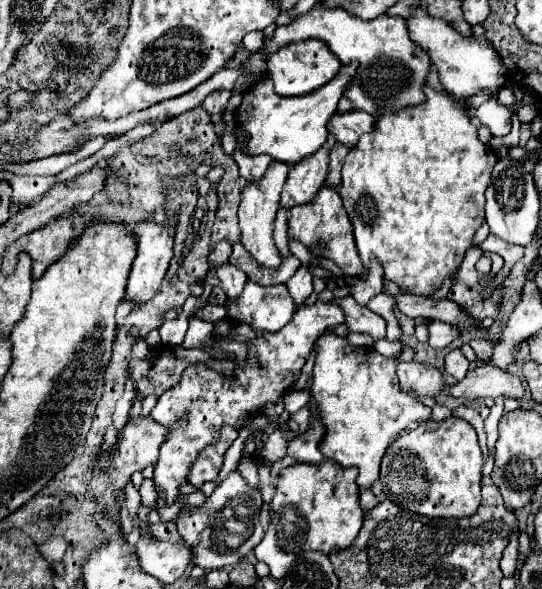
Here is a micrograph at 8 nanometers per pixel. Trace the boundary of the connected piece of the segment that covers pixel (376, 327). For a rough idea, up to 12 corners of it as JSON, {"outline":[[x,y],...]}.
{"outline":[[352,296],[336,300],[350,332],[386,338],[386,322]]}

